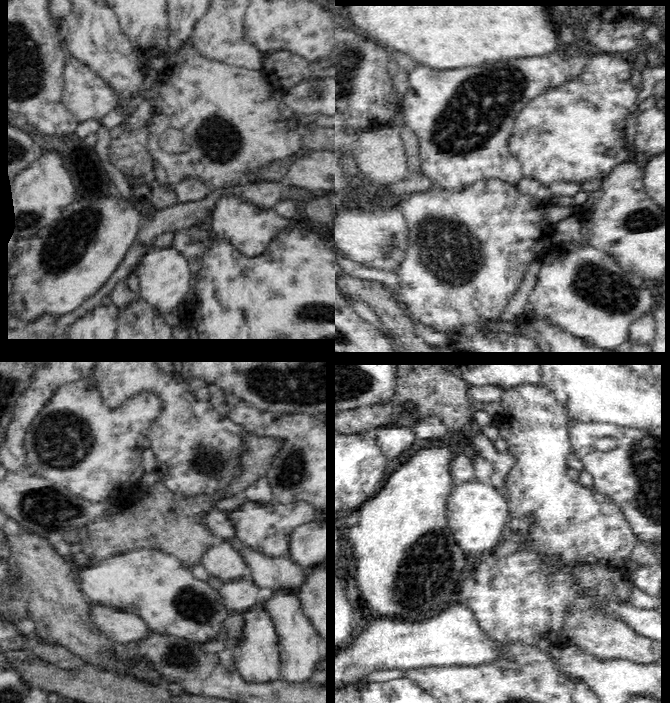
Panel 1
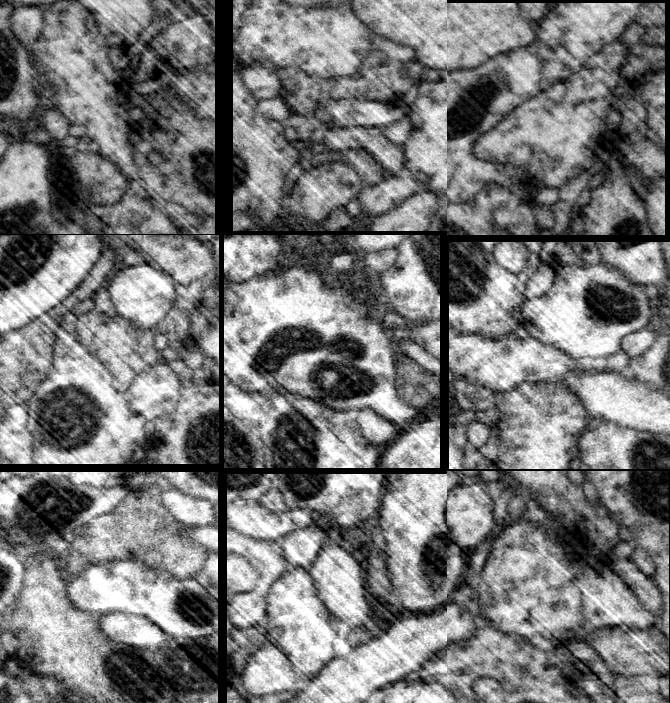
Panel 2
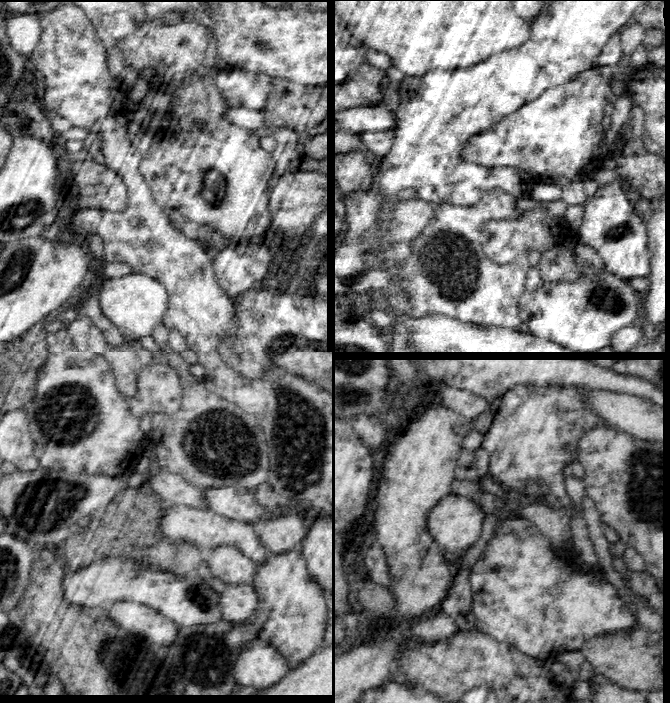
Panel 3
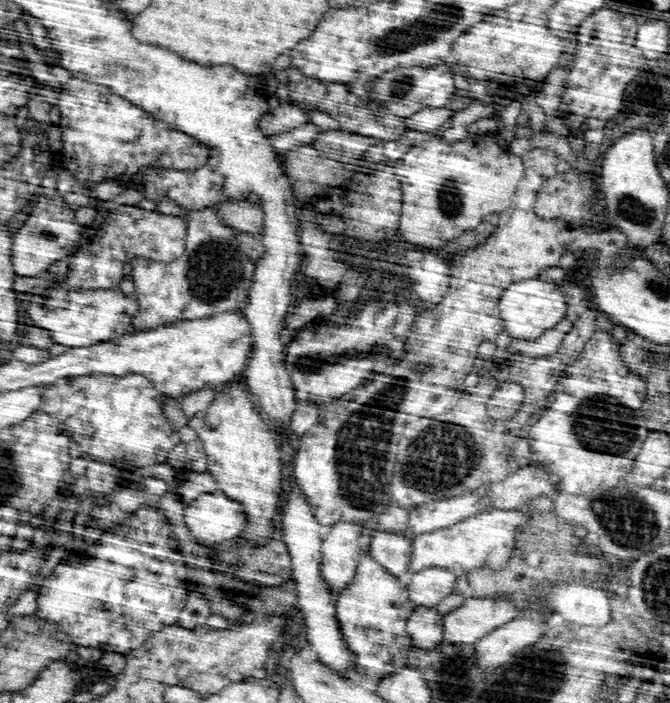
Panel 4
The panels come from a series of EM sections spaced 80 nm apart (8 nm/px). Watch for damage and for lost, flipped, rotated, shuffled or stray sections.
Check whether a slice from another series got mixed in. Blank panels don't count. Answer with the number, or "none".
none

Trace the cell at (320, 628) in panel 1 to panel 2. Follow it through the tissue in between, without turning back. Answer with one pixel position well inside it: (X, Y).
(338, 579)

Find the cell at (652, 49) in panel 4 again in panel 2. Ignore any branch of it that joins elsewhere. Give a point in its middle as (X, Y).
(28, 22)

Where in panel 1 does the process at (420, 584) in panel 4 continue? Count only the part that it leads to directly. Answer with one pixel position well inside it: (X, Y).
(224, 561)

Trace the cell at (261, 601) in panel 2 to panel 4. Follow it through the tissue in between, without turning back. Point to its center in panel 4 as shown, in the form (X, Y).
(424, 623)

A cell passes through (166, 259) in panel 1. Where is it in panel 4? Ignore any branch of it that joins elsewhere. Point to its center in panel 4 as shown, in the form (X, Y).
(528, 308)

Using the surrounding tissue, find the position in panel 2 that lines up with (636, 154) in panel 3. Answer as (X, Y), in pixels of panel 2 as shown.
(636, 156)

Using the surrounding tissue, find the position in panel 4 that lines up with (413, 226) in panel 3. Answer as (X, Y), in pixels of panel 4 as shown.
(251, 227)

